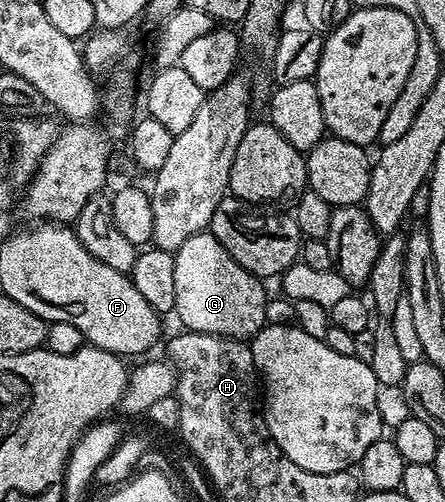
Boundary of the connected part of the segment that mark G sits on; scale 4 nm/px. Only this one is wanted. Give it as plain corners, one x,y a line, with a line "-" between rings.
208,230
187,237
174,254
175,305
173,311
181,318
181,327
186,331
198,331
208,335
225,335
229,339
248,340
266,326
266,284
239,265
219,245

